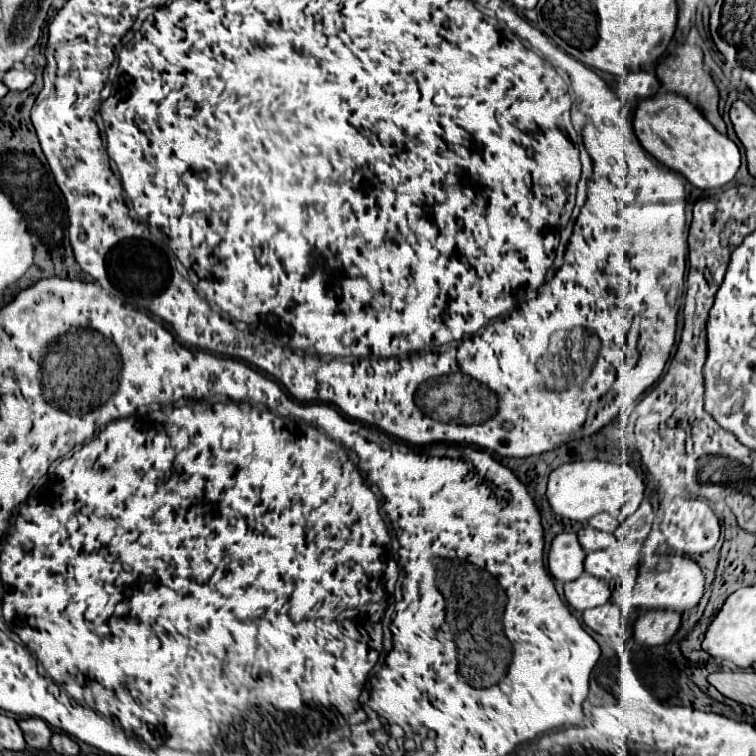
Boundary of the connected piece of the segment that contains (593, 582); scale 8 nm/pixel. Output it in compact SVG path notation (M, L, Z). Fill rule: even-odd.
M581 574L575 582L565 584L565 600L579 612L601 606L609 602L609 598L611 598L609 584L589 574Z

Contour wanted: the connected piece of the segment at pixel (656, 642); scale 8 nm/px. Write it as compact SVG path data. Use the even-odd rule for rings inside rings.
M647 612L635 622L633 638L643 646L661 646L677 634L679 626L679 612Z

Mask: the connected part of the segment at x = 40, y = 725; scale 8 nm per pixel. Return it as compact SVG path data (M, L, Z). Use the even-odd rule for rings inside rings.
M25 718L25 720L19 720L19 726L25 734L25 742L27 746L31 748L39 748L39 750L45 750L49 748L49 740L51 740L51 728L39 720L39 718Z

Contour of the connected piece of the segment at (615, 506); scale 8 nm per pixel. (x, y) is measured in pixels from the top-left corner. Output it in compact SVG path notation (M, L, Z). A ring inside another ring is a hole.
M579 460L563 464L549 474L547 484L547 500L553 512L577 522L587 522L591 516L607 512L616 516L621 523L636 512L643 500L643 494L645 484L633 468L603 460Z

